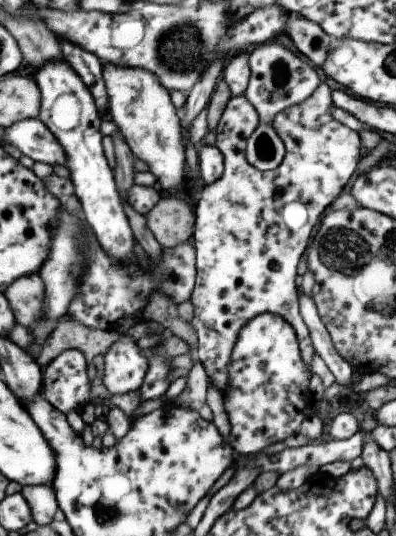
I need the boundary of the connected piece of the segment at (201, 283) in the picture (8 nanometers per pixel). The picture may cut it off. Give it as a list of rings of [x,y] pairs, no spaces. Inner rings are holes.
[[[320,81],[319,87],[308,97],[305,98],[301,103],[286,107],[283,111],[280,111],[275,118],[272,119],[272,126],[277,132],[277,135],[281,138],[285,145],[284,161],[279,164],[275,169],[269,171],[261,171],[256,167],[253,167],[246,160],[246,143],[249,136],[257,129],[259,125],[258,113],[256,112],[253,104],[245,97],[245,94],[231,97],[228,101],[219,123],[216,127],[216,142],[215,146],[219,148],[221,155],[224,159],[224,172],[222,173],[221,179],[218,179],[215,183],[205,186],[203,192],[199,194],[199,198],[194,203],[195,211],[197,212],[197,220],[195,222],[194,232],[191,237],[191,242],[194,245],[196,253],[196,280],[195,285],[190,297],[190,302],[194,305],[195,317],[190,321],[190,325],[195,330],[197,334],[197,357],[198,360],[204,365],[206,372],[208,373],[209,382],[211,382],[215,388],[221,390],[222,393],[226,390],[228,386],[228,367],[229,358],[231,357],[231,352],[235,347],[239,330],[241,326],[244,326],[250,319],[253,319],[256,315],[269,312],[270,314],[277,314],[283,317],[285,321],[289,322],[289,325],[293,326],[296,331],[296,336],[298,337],[300,352],[304,362],[311,367],[313,353],[315,353],[312,341],[310,338],[310,333],[307,324],[304,322],[300,312],[300,305],[298,304],[297,295],[297,265],[301,261],[301,256],[306,253],[306,249],[310,245],[309,237],[311,237],[311,231],[313,227],[317,225],[319,217],[323,215],[329,206],[332,205],[333,200],[339,197],[339,193],[343,192],[347,181],[351,179],[355,169],[357,169],[357,163],[359,163],[361,157],[361,151],[359,150],[362,146],[360,135],[355,131],[351,130],[348,126],[343,123],[338,122],[333,118],[331,114],[332,103],[332,90],[325,81]]]

